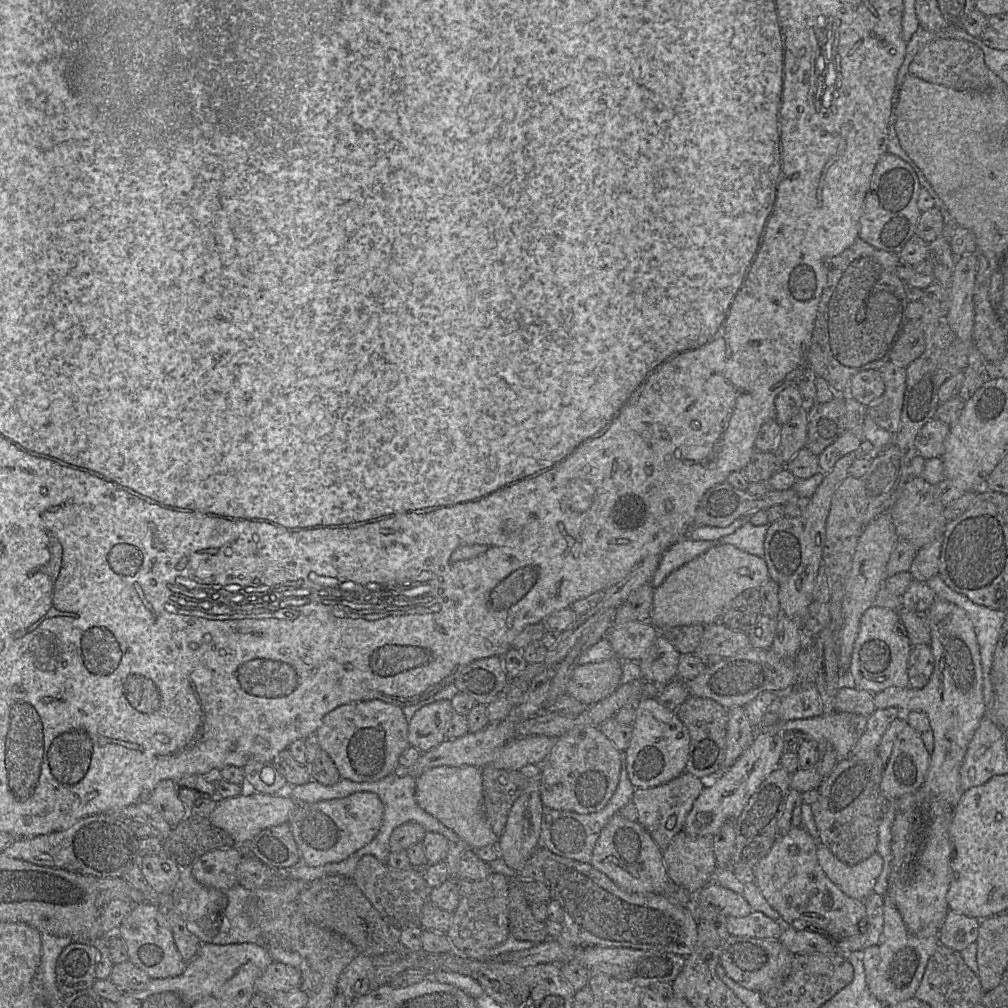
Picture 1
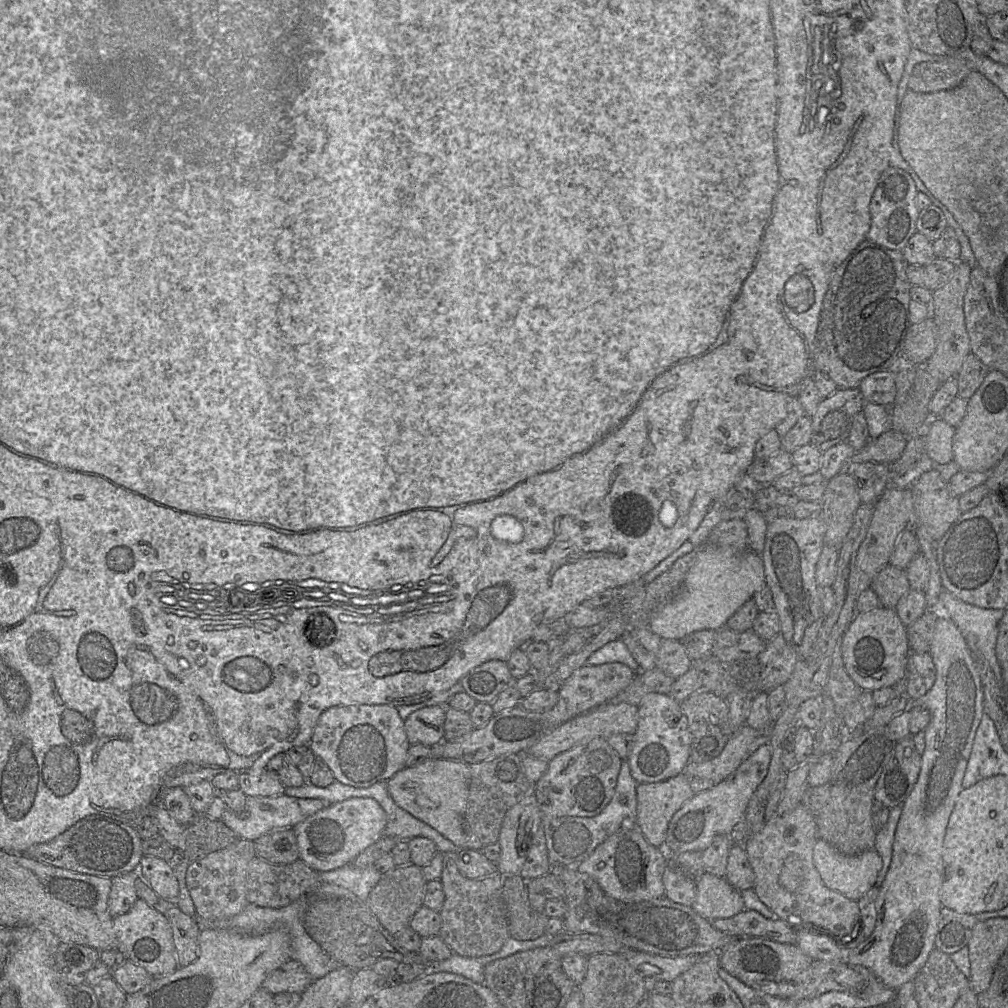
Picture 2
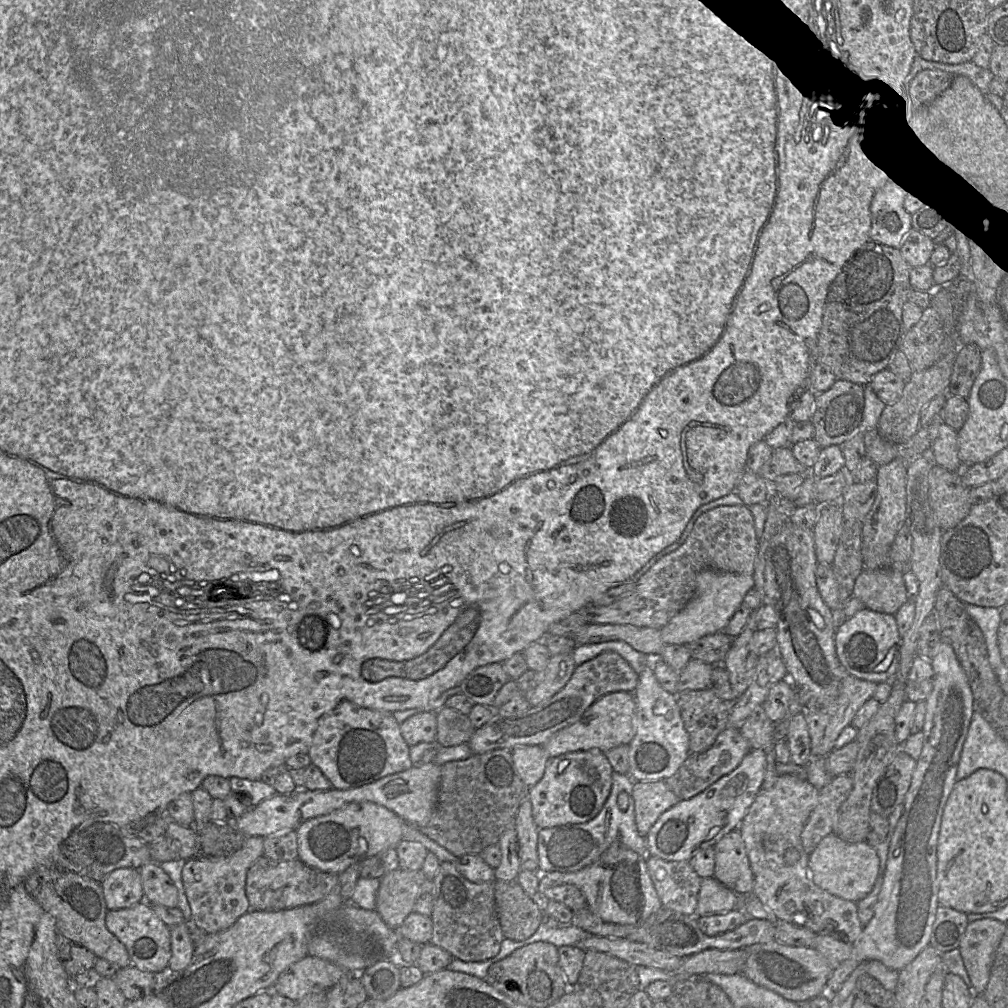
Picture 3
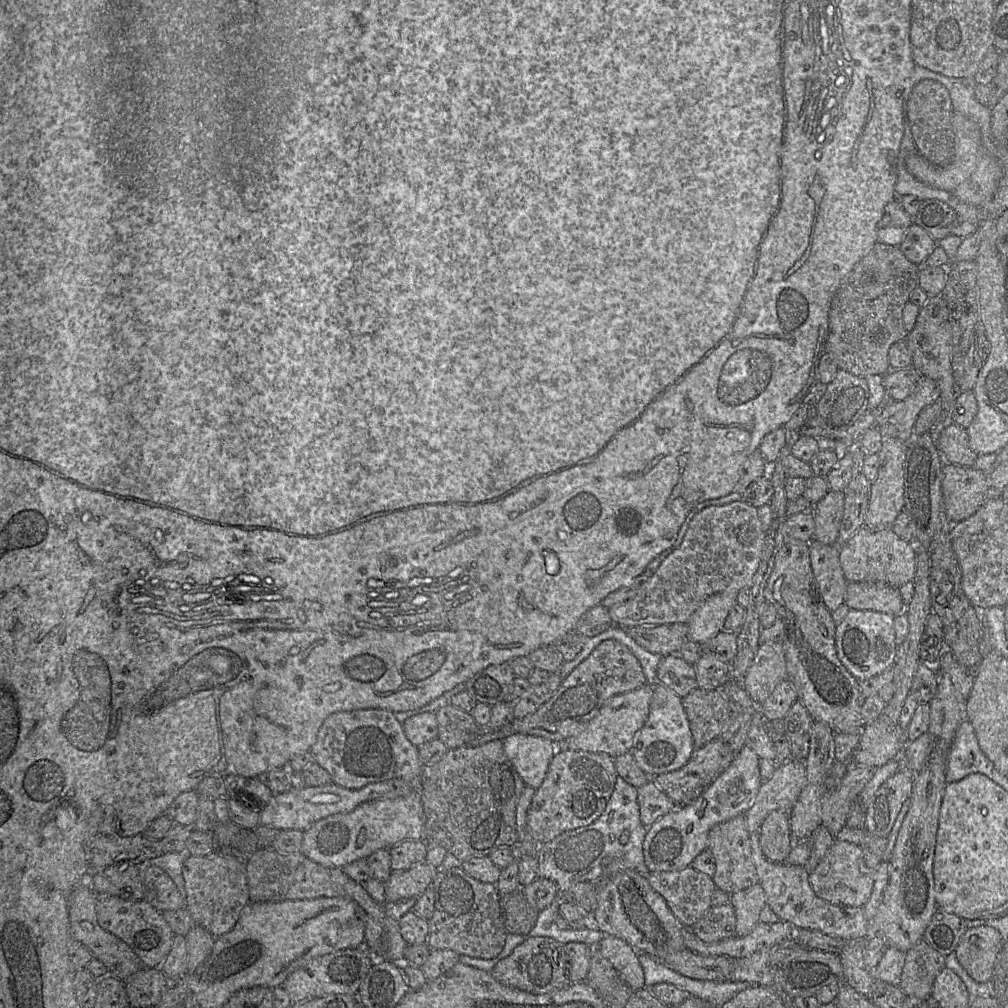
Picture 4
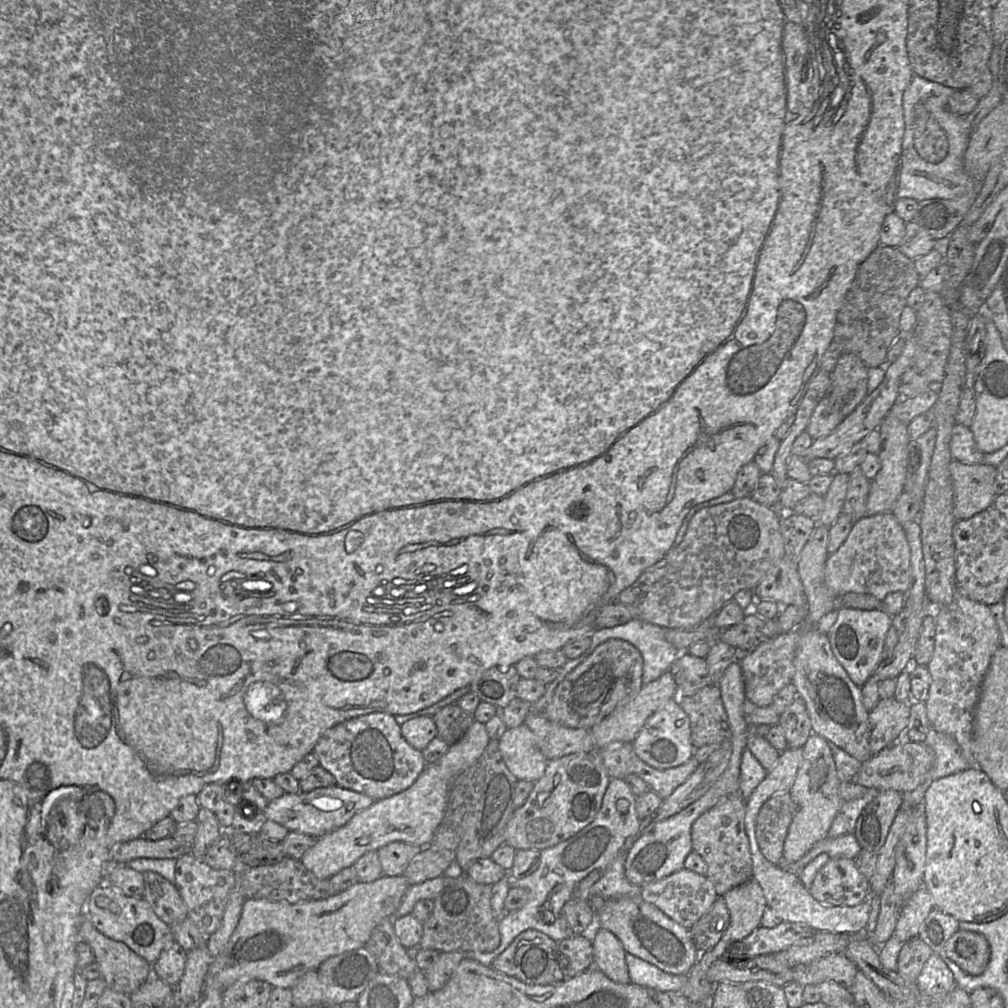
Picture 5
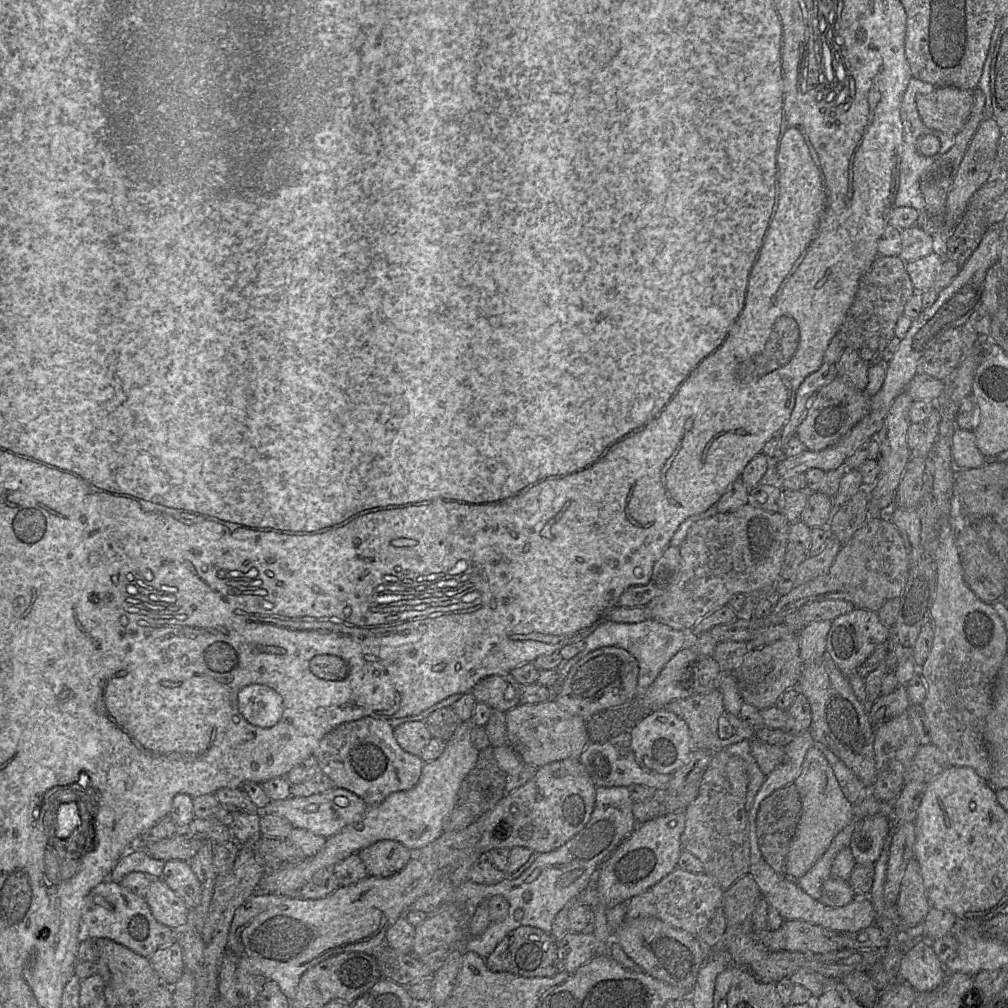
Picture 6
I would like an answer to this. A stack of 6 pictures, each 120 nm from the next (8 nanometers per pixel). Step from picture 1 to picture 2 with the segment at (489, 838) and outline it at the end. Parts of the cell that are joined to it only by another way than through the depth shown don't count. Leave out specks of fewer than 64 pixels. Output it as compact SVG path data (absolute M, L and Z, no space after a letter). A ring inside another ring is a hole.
M428 758L415 766L404 767L387 780L387 789L394 802L415 818L425 822L459 849L466 847L464 814L467 807L470 764Z

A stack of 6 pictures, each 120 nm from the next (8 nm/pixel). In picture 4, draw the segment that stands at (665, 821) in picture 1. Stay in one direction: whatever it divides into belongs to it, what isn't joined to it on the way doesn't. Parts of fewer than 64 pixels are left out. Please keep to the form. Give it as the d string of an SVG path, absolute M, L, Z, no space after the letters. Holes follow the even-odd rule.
M652 779L640 786L637 793L640 820L646 827L651 826L659 818L677 807Z

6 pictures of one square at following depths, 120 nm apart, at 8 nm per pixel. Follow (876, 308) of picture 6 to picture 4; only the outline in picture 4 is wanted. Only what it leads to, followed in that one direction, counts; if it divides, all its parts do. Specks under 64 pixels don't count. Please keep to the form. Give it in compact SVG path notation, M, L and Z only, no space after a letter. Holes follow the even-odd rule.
M877 241L869 253L842 280L830 306L829 333L825 351L834 356L839 369L865 378L870 375L884 376L892 370L889 364L889 349L907 337L903 310L911 293L918 287L919 271L920 266L909 261L899 247Z

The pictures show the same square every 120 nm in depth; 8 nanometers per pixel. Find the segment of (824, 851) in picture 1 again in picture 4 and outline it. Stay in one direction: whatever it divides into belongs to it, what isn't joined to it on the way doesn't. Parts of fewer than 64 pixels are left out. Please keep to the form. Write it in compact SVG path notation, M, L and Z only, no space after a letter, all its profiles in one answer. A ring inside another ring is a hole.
M835 840L824 858L809 873L809 882L814 893L831 904L863 907L871 896L874 872L875 870L864 868L862 850L859 845Z

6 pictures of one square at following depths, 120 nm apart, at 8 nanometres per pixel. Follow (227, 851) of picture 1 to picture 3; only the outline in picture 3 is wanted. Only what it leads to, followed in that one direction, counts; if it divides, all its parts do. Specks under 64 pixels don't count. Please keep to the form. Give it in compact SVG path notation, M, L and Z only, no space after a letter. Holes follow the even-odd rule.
M249 836L242 847L226 857L194 857L186 860L182 882L191 909L192 925L206 934L229 928L250 910L246 877L252 864L263 855L264 837Z

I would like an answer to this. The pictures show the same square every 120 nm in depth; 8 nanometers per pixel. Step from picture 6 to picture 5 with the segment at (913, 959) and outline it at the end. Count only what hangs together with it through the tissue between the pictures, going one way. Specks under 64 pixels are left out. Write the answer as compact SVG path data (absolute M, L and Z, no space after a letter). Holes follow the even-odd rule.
M933 953L925 962L916 986L924 996L945 996L956 987L956 982L942 956Z

